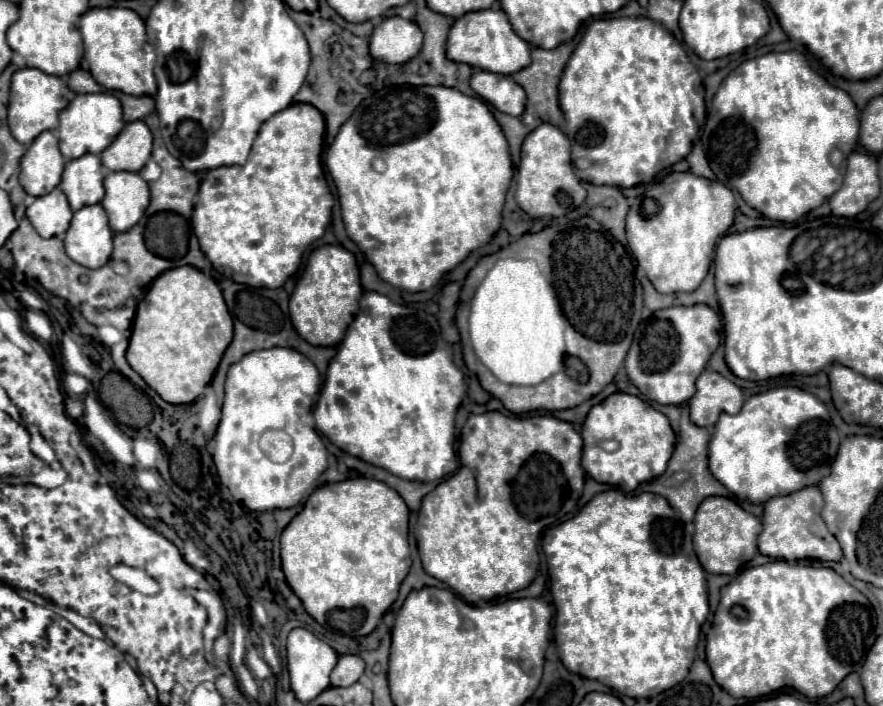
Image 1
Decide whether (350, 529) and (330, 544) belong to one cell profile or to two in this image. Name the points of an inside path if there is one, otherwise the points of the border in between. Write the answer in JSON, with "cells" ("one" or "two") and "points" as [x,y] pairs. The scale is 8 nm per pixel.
{"cells":"one","points":[[340,534]]}

